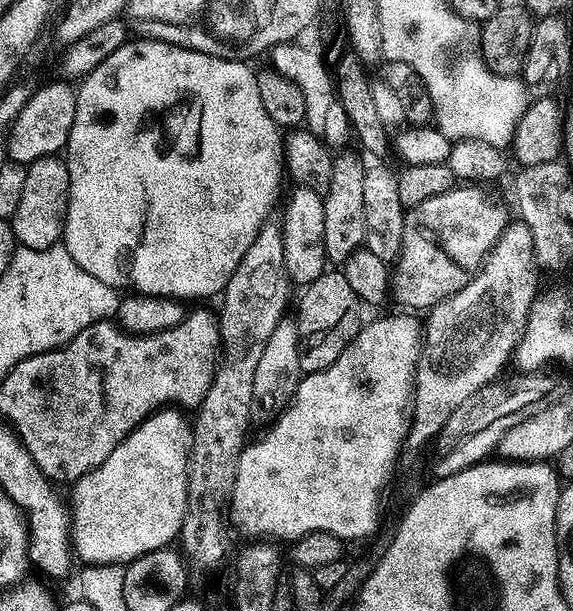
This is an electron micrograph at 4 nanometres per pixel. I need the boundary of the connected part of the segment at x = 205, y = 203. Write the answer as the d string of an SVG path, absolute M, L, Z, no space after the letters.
M139 36L136 39L136 42L135 39L128 40L124 46L117 48L117 52L113 52L113 56L109 56L109 60L97 64L97 68L93 68L93 72L89 72L86 78L78 83L75 95L77 112L73 116L73 128L69 132L69 140L65 147L65 161L69 168L69 200L67 201L67 219L63 225L61 242L62 245L66 246L69 256L73 256L73 260L77 260L77 264L81 268L85 268L85 272L89 272L89 276L97 276L97 280L101 280L101 284L123 288L123 285L128 282L131 285L130 289L136 294L152 294L162 298L188 300L187 298L211 298L214 294L216 297L222 295L223 289L229 284L229 276L233 276L233 272L237 272L237 264L241 264L241 256L245 256L245 252L249 252L249 244L253 244L253 239L257 237L257 232L261 232L261 224L272 213L271 205L274 204L275 197L279 194L279 170L281 174L281 167L283 166L281 128L276 122L269 120L269 112L265 112L265 104L261 104L261 92L257 89L256 71L254 69L251 71L247 67L250 65L246 61L209 56L205 52L181 48L156 38Z

